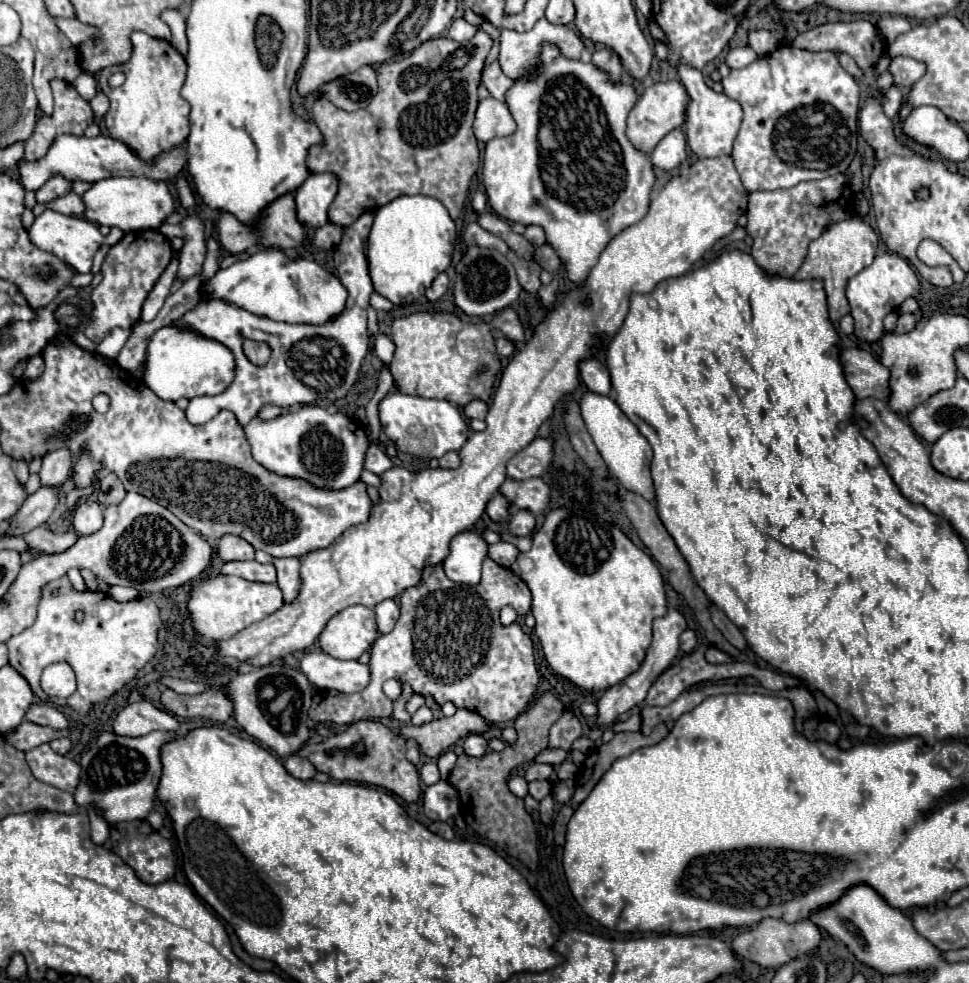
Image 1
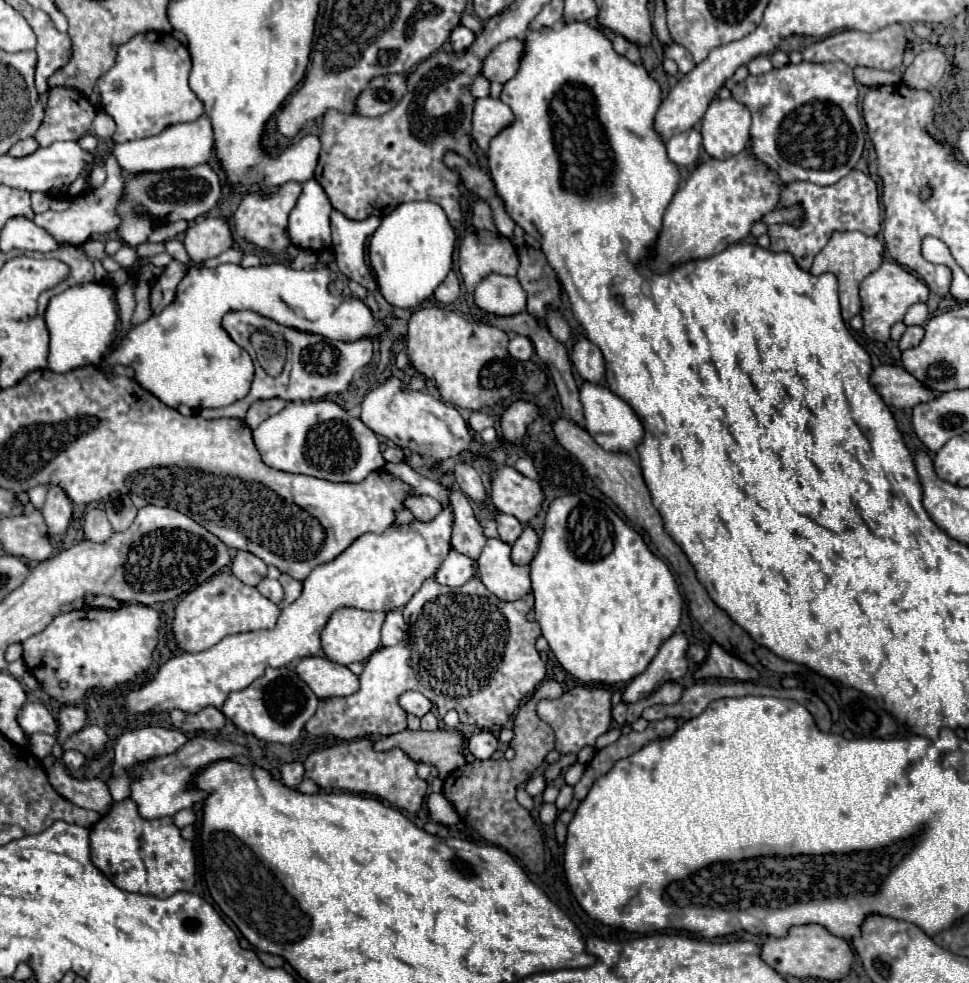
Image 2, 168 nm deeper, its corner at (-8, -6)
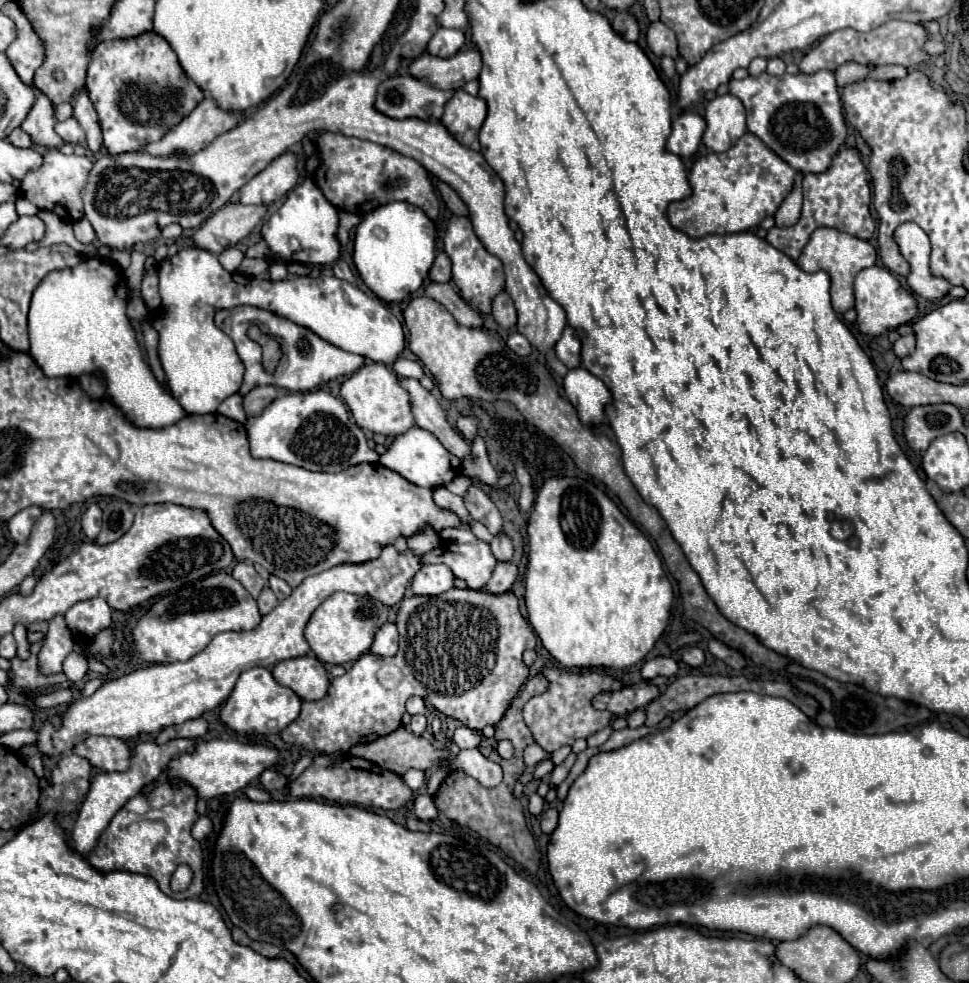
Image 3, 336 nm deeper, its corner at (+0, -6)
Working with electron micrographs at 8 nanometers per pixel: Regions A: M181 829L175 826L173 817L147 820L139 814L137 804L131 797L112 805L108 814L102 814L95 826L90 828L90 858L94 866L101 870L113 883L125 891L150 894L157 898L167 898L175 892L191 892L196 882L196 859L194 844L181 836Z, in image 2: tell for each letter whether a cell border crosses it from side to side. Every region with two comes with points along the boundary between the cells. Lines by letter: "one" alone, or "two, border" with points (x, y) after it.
A: one

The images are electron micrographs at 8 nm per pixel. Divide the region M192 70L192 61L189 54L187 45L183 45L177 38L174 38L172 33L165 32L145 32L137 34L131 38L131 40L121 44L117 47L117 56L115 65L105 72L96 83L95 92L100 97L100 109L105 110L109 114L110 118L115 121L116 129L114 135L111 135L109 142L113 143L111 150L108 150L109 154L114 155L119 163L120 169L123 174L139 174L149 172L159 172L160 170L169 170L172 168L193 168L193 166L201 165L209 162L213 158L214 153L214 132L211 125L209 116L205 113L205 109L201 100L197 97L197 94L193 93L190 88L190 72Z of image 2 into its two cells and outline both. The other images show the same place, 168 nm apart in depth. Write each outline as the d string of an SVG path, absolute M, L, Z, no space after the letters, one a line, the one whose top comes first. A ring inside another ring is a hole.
M145 32L117 47L115 65L96 83L100 109L115 121L116 129L109 142L139 140L161 134L168 126L193 122L205 109L190 88L192 61L187 45L172 33Z
M204 113L197 120L193 120L193 122L168 126L161 134L122 142L122 144L113 143L111 146L113 148L108 150L109 154L114 155L120 169L126 175L159 172L172 168L193 168L193 166L209 162L216 153L216 150L214 150L213 126L207 113Z

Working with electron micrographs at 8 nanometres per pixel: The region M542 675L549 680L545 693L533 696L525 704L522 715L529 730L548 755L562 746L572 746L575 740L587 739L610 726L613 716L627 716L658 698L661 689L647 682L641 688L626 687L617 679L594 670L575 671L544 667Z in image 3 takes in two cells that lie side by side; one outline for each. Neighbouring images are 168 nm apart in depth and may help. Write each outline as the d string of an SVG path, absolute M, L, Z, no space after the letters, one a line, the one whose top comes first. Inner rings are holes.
M554 666L542 668L541 673L549 680L549 688L545 693L530 698L522 715L535 737L535 743L548 752L548 755L562 746L572 746L578 738L587 739L610 726L612 714L595 709L592 700L602 692L622 689L623 684L617 678L594 670L575 671Z
M647 682L641 688L623 686L616 691L602 692L593 698L592 704L595 709L609 712L612 716L626 717L637 709L646 708L660 693L660 688Z

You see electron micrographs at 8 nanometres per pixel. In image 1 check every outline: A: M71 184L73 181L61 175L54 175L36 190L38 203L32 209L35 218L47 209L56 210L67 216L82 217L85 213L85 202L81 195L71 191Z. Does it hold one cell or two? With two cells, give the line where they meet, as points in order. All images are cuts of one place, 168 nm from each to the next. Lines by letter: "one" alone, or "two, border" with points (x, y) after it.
A: two, border (71, 192), (69, 191), (47, 203), (38, 203)

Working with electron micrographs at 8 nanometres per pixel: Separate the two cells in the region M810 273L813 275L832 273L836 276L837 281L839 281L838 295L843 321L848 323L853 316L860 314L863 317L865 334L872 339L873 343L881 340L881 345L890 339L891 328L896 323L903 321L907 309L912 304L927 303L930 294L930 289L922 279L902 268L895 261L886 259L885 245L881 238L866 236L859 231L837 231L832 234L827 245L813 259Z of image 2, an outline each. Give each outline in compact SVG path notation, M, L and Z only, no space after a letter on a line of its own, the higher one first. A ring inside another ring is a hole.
M837 231L824 246L823 250L815 256L810 268L813 275L832 273L838 283L838 295L843 321L848 323L853 316L860 314L862 303L860 300L860 287L865 277L875 272L886 260L885 245L879 237L866 236L859 231Z
M886 259L875 272L863 279L860 287L860 300L862 303L864 332L872 339L873 343L881 340L881 345L890 339L893 325L903 321L907 309L912 304L927 303L930 289L914 273L902 268L895 261Z

